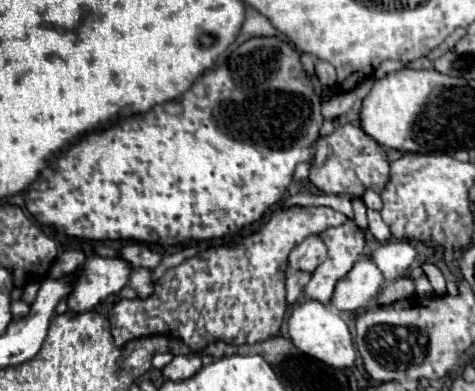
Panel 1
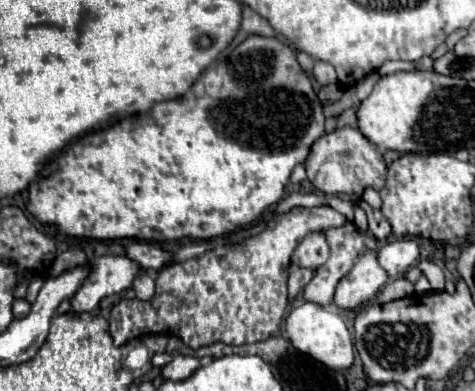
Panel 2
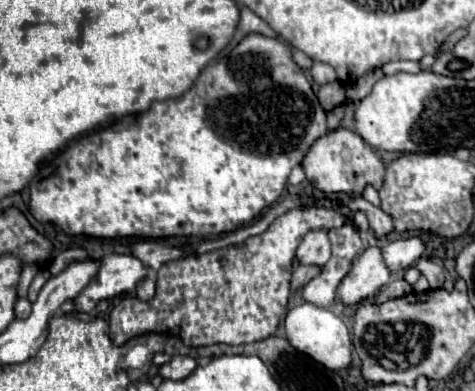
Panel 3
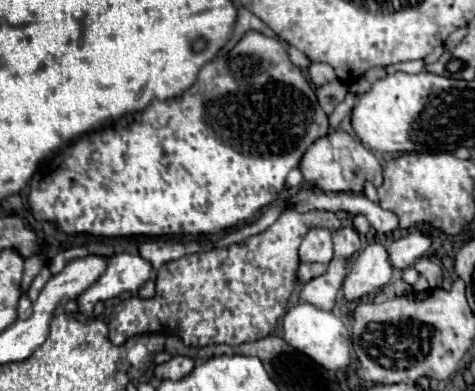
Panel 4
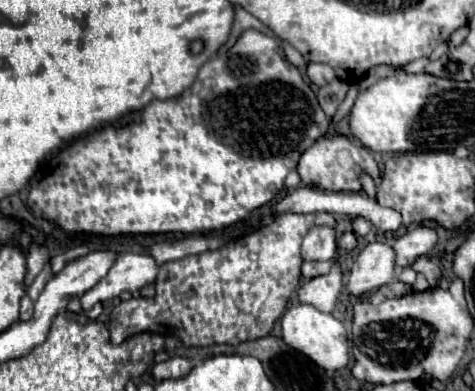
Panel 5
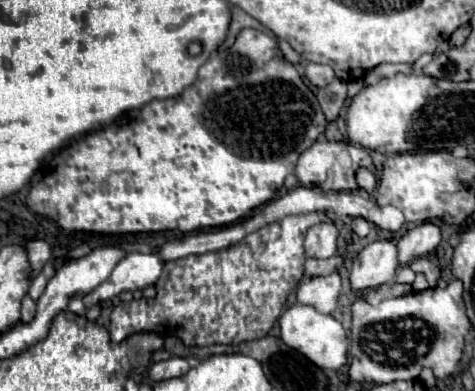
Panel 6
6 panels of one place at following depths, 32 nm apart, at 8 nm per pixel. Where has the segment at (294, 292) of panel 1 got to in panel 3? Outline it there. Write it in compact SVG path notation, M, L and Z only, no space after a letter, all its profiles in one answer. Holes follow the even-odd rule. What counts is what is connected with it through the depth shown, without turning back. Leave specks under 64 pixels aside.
M296 264L292 268L292 278L290 278L292 292L296 292L302 286L306 286L318 272L320 272L320 266L300 266L300 264Z

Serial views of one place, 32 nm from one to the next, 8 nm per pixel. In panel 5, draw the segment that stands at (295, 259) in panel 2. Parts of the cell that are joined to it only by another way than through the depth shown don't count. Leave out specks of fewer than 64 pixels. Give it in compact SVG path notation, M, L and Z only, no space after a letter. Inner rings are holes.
M314 226L302 242L304 260L332 260L336 256L336 230L328 226Z

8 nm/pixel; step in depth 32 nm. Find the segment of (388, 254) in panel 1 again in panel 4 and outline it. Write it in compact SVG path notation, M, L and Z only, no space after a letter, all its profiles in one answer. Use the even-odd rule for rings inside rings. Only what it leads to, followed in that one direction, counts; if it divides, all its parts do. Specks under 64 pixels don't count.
M412 230L408 232L404 238L392 242L388 246L388 260L392 264L392 268L396 270L404 270L408 266L412 266L416 262L416 258L424 256L426 250L430 248L432 238L420 230Z

